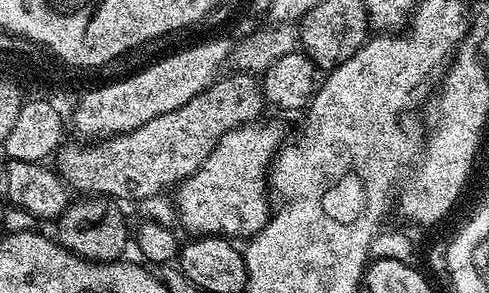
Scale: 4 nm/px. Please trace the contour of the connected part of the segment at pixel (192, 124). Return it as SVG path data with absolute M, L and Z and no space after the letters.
M236 71L233 74L233 77L221 76L210 88L194 95L184 106L158 115L128 133L108 136L95 143L84 143L88 145L63 146L54 157L56 173L73 190L84 189L80 191L91 191L93 194L103 195L120 203L144 201L147 197L158 196L163 189L171 190L203 167L204 160L208 158L210 151L214 151L222 135L226 135L231 129L237 129L239 125L253 124L259 118L256 116L266 109L261 82L251 73Z

